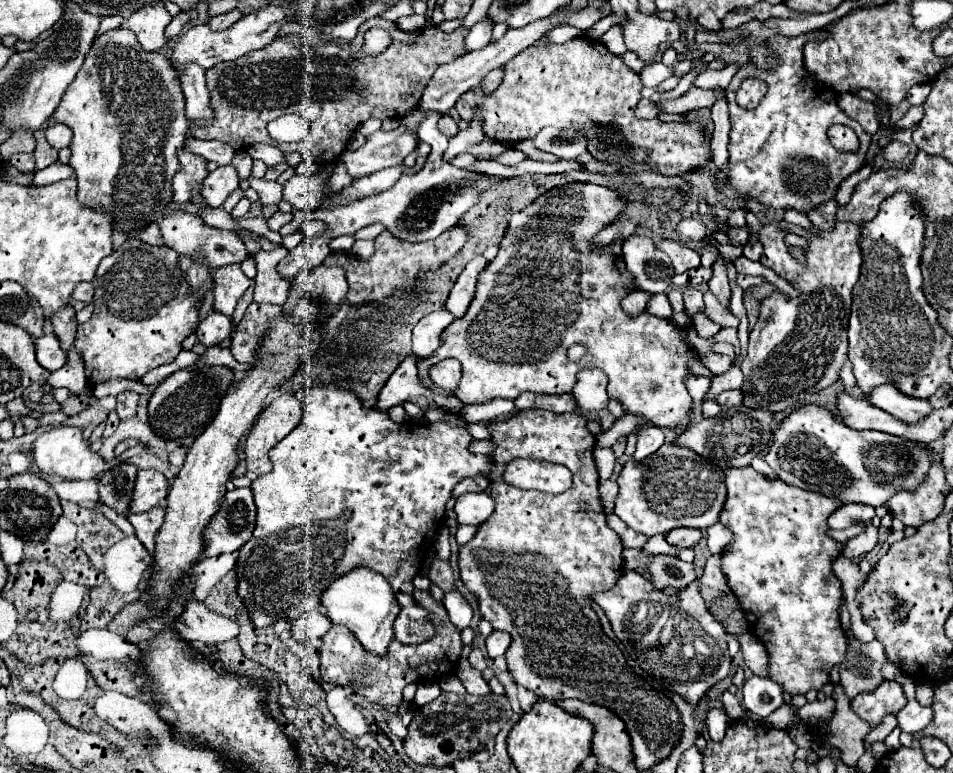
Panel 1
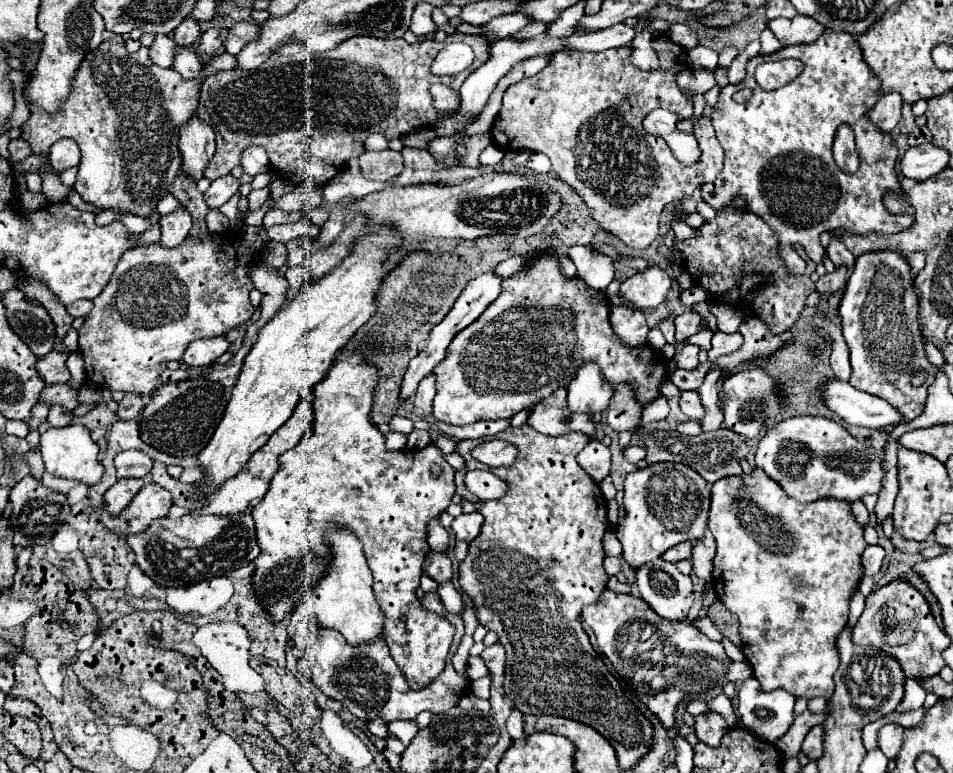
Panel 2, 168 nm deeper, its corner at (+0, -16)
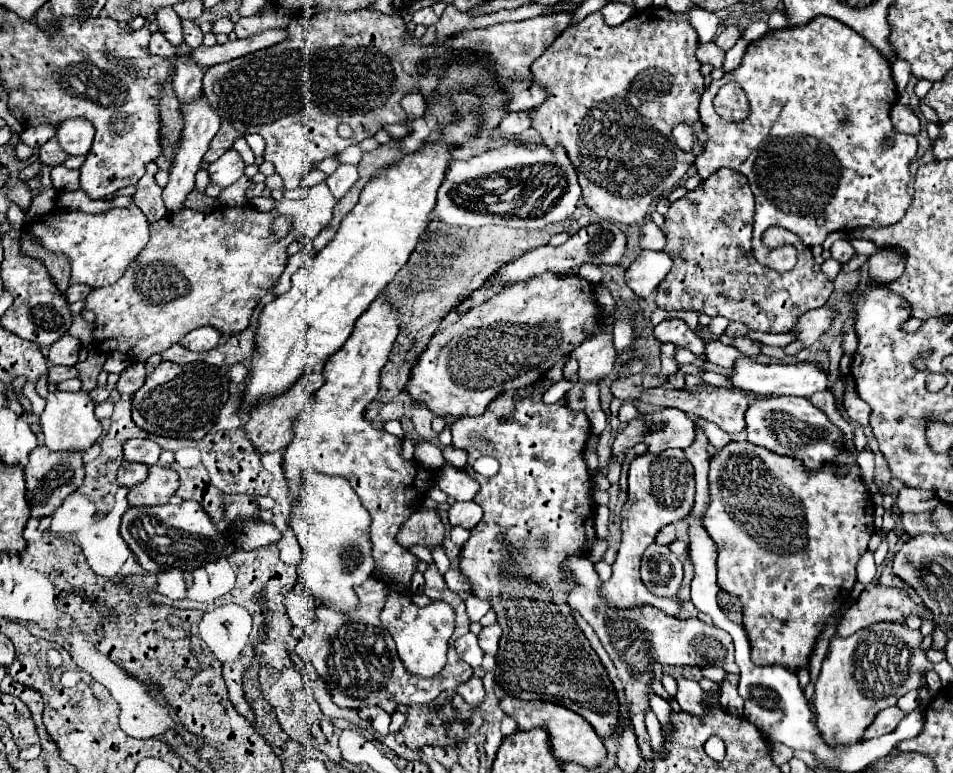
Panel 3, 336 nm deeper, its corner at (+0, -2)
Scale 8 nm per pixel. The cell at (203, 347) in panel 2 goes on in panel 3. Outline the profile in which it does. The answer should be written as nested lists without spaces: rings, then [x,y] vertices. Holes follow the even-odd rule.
[[[204,326],[204,328],[196,328],[188,332],[186,338],[180,340],[180,346],[192,352],[208,352],[218,344],[218,340],[220,340],[220,332],[216,328]]]

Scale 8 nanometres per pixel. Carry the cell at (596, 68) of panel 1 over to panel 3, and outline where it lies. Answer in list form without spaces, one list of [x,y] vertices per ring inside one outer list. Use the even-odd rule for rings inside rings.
[[[650,6],[648,10],[634,12],[616,28],[608,26],[600,12],[592,12],[582,22],[566,28],[532,64],[536,82],[550,92],[546,102],[536,108],[532,128],[544,144],[564,144],[576,168],[582,198],[600,218],[622,224],[644,224],[654,200],[676,188],[700,150],[704,150],[706,132],[698,114],[704,92],[704,78],[696,58],[698,42],[688,14],[672,12],[666,6]],[[680,122],[696,130],[696,148],[692,152],[680,150],[672,138],[672,128]]]

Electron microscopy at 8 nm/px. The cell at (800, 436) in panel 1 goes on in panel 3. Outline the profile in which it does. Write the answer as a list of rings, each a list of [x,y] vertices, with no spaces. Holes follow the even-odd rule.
[[[798,396],[760,398],[748,406],[744,420],[748,442],[776,454],[802,458],[804,466],[812,470],[818,470],[822,464],[832,462],[834,456],[844,450],[842,432],[834,424],[830,424],[826,414],[816,406],[812,406],[808,398]]]

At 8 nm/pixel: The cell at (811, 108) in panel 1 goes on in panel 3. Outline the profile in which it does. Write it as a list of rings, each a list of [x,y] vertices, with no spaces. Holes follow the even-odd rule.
[[[816,16],[804,26],[770,30],[766,36],[750,42],[742,64],[736,70],[710,82],[698,108],[708,142],[696,156],[694,166],[702,180],[712,174],[712,168],[722,166],[748,178],[756,198],[752,254],[762,266],[776,272],[788,270],[784,268],[784,250],[768,250],[762,244],[762,232],[770,226],[786,228],[798,234],[806,246],[816,246],[822,244],[830,232],[890,226],[906,214],[912,202],[908,196],[908,166],[916,156],[918,142],[914,136],[892,128],[890,108],[896,100],[898,92],[890,74],[890,62],[852,28],[828,16]],[[726,82],[738,82],[750,100],[752,114],[744,122],[728,122],[714,114],[712,100]],[[886,140],[890,140],[892,146],[886,146]],[[828,192],[834,192],[836,198],[832,200]],[[818,218],[824,218],[824,226],[816,224]]]

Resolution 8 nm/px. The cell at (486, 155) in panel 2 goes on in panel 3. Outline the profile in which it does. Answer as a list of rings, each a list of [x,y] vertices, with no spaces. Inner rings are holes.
[[[510,112],[504,120],[502,120],[502,124],[498,126],[498,130],[500,130],[500,140],[502,138],[512,138],[514,134],[520,134],[520,132],[524,132],[524,130],[528,130],[530,128],[530,114],[532,112]]]

